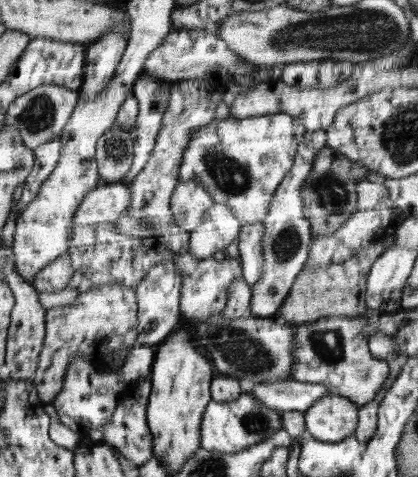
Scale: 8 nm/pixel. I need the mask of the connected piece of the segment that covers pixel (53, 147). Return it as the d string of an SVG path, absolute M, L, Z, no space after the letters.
M60 135L49 143L36 147L34 151L36 156L35 169L28 176L28 180L23 186L23 195L21 195L19 203L17 203L18 217L25 206L31 204L37 198L41 185L55 170L60 159Z

